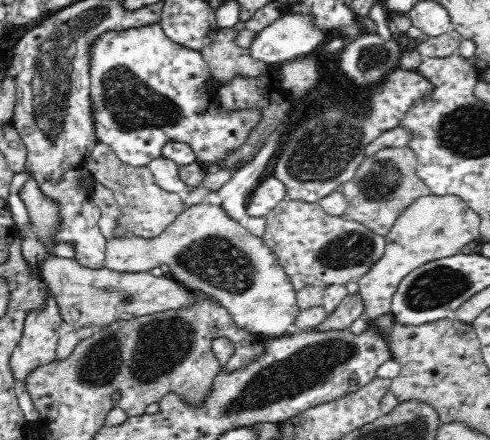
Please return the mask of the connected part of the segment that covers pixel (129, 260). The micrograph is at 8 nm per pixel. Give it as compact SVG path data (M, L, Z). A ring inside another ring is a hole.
M29 178L18 193L46 251L40 277L53 292L64 322L76 329L85 325L101 328L115 320L185 311L198 303L209 303L231 312L235 323L254 335L278 337L287 333L299 316L297 293L275 255L221 205L191 206L156 239L121 236L108 240L104 267L94 269L83 266L74 257L54 254L56 244L51 238L57 228L56 206L40 194L34 179ZM161 264L168 265L169 275L159 278L149 273Z

